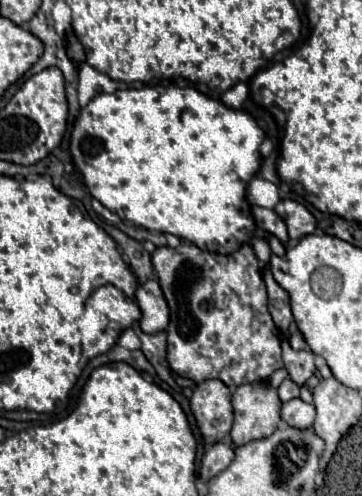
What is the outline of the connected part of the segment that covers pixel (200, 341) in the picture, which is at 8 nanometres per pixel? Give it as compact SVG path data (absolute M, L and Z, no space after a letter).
M187 242L181 244L181 256L179 248L157 246L151 254L151 262L171 308L171 322L167 328L167 360L177 374L195 382L217 378L223 380L229 388L235 388L239 384L267 380L277 368L283 366L281 332L271 320L259 260L249 244L231 256L211 254Z

